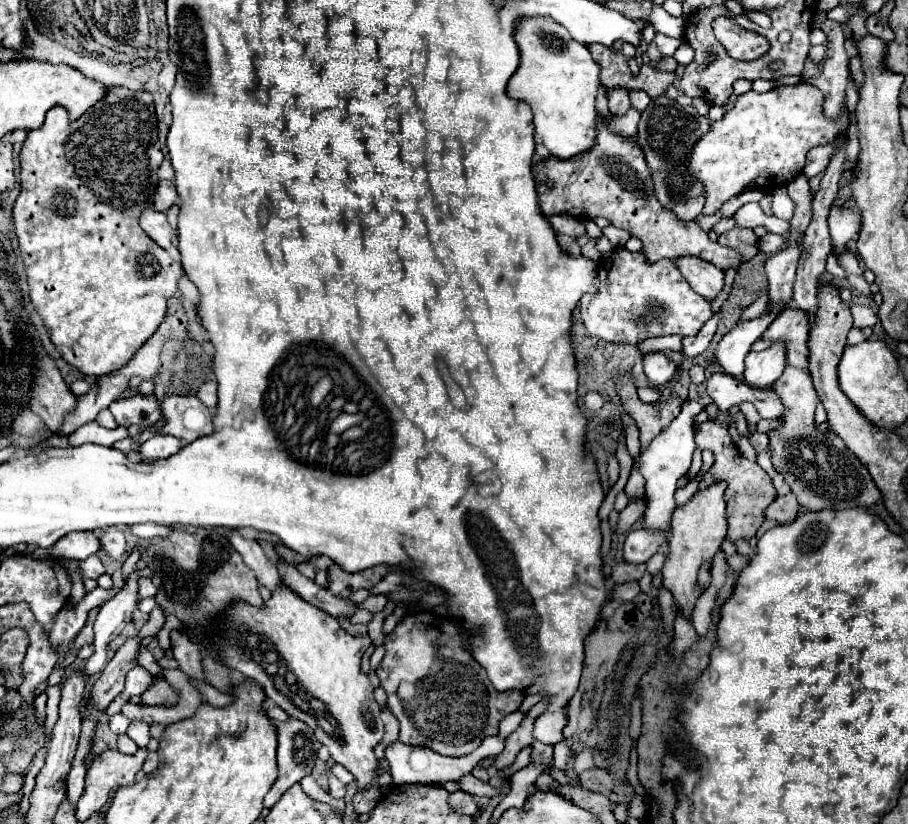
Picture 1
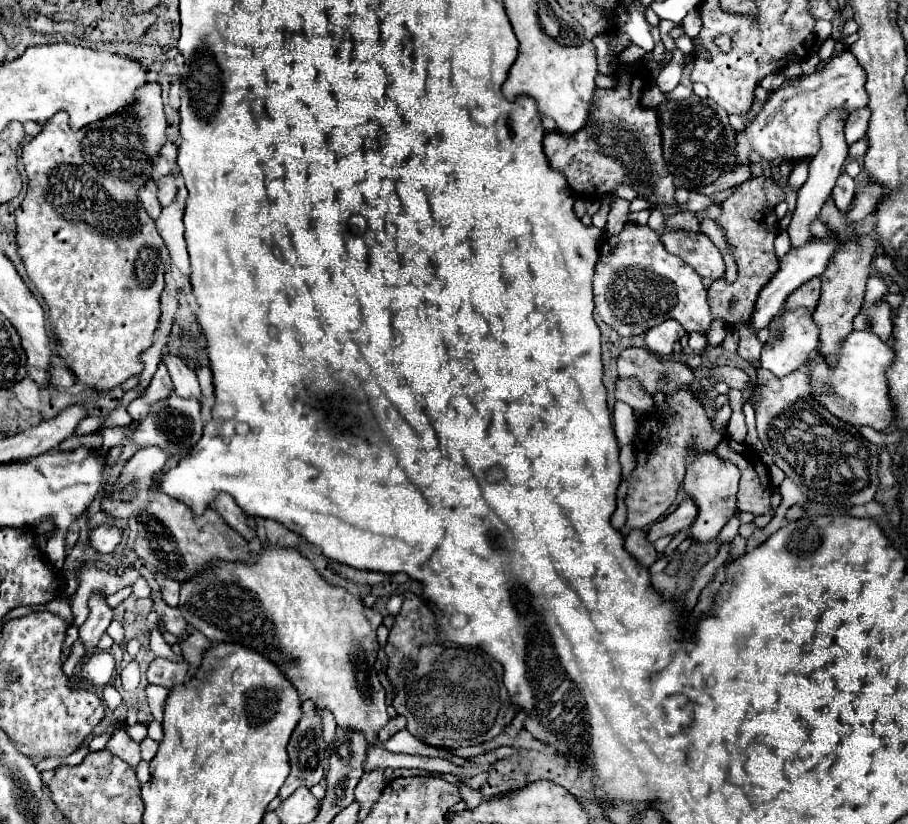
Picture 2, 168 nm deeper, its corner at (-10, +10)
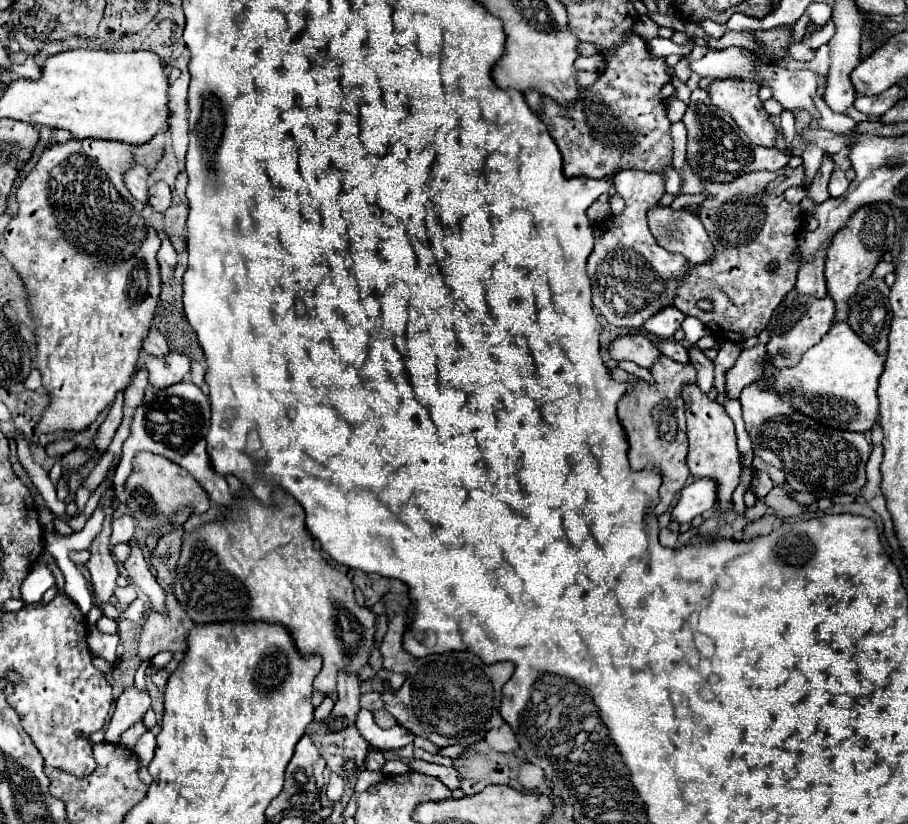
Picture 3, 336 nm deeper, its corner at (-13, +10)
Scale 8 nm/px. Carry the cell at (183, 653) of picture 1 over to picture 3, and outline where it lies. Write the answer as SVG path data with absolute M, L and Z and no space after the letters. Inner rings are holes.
M134 539L130 541L130 545L132 545L132 553L130 553L130 559L124 563L130 581L132 581L144 595L148 595L150 605L152 605L158 613L166 613L166 603L164 603L164 601L166 601L166 593L164 593L164 589L160 587L160 583L156 581L156 577L150 573L148 563L146 563L146 559L144 559L144 555L142 555L140 545L138 545Z

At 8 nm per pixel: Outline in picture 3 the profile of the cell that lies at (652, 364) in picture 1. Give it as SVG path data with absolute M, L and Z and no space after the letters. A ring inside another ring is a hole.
M666 307L648 319L644 329L658 339L672 339L684 319L686 319L686 315L682 311L678 311L676 307Z

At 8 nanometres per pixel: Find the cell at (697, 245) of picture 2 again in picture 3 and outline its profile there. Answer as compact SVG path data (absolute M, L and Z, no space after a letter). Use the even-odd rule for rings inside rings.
M652 207L648 211L648 225L658 245L670 253L680 253L692 265L704 265L714 259L714 245L702 221L682 209Z

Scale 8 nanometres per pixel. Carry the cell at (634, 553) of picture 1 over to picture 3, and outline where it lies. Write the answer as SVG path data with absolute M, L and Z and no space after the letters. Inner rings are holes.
M696 479L682 489L678 505L672 509L672 521L684 525L696 515L704 515L716 505L716 483L710 479Z

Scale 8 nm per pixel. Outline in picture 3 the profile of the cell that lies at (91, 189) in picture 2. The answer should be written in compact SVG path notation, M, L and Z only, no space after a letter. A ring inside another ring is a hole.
M70 139L66 143L52 143L42 151L38 163L26 175L26 179L20 183L18 193L16 193L20 207L18 207L18 215L6 227L4 255L18 269L18 273L26 285L26 291L30 295L28 307L38 325L36 327L36 367L40 369L44 389L50 395L50 405L44 411L44 417L40 421L40 431L44 431L44 433L58 431L58 429L74 429L74 431L86 429L98 417L98 413L114 401L116 393L124 391L132 383L134 373L136 373L136 361L142 351L142 341L150 331L150 321L154 317L158 297L160 297L160 285L162 285L160 267L156 261L156 253L160 249L160 237L154 229L154 209L150 209L150 205L136 201L124 183L124 173L132 165L134 165L134 145L126 145L122 141ZM116 201L118 201L118 213L112 213L108 207L110 207L110 203L116 203Z

